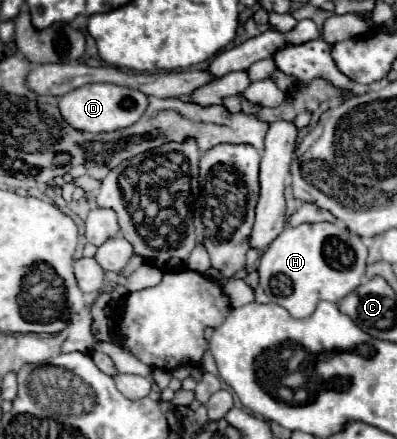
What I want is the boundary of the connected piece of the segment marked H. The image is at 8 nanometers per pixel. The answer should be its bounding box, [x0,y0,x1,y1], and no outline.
[260,224,368,318]

